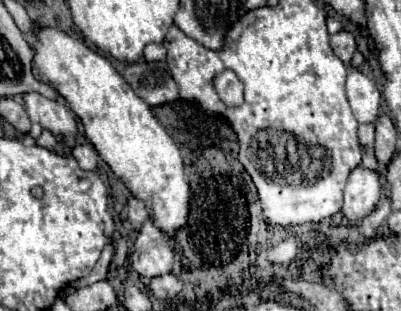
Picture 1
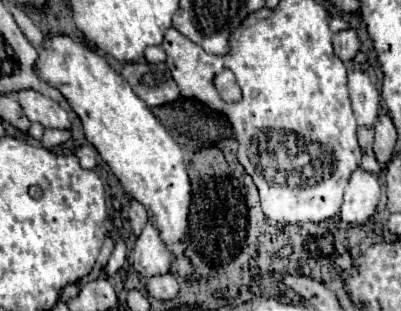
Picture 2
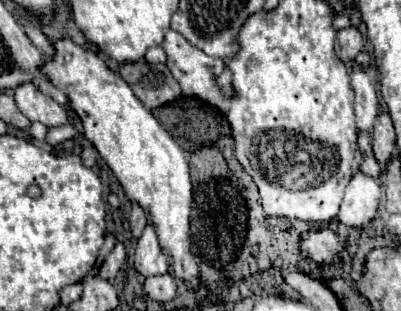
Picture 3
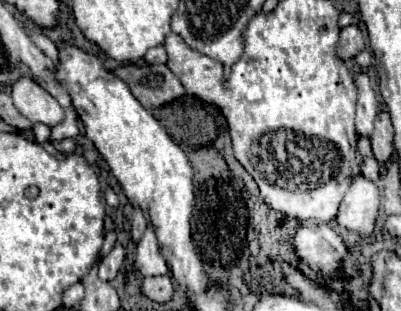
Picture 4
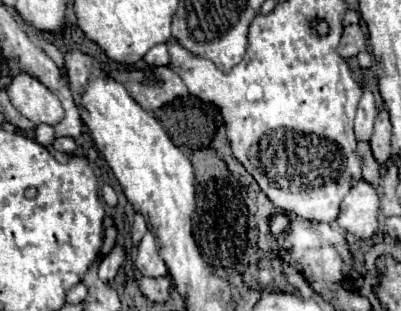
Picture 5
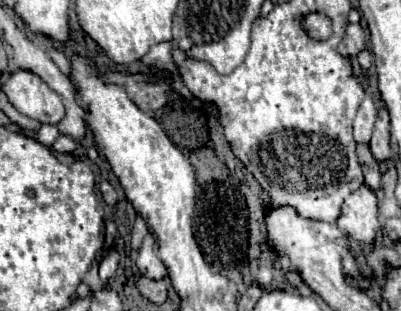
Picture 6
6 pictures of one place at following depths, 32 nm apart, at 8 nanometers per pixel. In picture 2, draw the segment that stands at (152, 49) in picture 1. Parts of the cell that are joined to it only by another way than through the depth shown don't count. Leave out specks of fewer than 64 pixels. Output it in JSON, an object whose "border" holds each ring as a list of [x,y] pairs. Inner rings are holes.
{"border":[[[148,46],[144,56],[148,62],[164,62],[166,60],[166,52],[162,46]]]}

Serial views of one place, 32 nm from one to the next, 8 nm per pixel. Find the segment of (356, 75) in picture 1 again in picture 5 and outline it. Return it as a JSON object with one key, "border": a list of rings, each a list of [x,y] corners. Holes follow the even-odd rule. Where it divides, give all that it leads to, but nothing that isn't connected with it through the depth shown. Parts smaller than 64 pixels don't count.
{"border":[[[362,80],[362,98],[360,98],[356,120],[354,120],[354,132],[356,132],[358,140],[368,140],[372,136],[376,114],[378,114],[378,110],[376,110],[374,94],[366,86],[366,80]]]}

